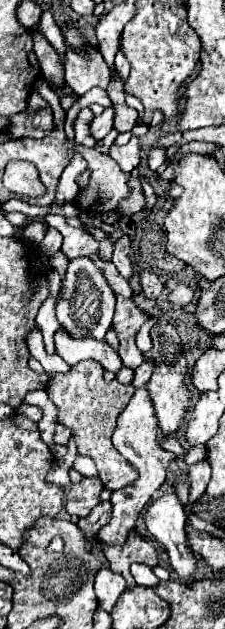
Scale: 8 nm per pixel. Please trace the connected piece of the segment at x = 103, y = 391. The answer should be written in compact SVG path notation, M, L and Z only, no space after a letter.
M80 361L78 365L72 367L70 373L66 375L58 373L54 379L50 379L46 391L50 393L50 399L58 407L60 423L64 423L76 435L80 455L94 459L104 487L116 491L130 485L138 477L138 469L130 461L126 461L120 453L116 453L110 439L116 427L116 417L128 405L136 389L132 385L122 385L118 379L112 379L108 383L104 381L102 373L104 369L100 369L96 361Z

